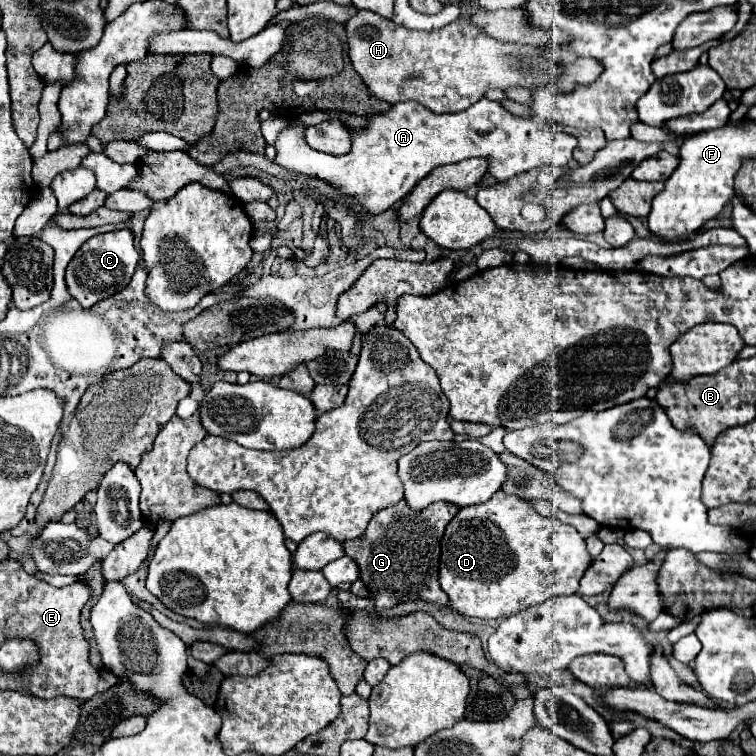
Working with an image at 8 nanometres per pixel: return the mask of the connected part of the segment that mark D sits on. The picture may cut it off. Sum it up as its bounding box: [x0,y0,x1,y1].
[439,491,591,619]

